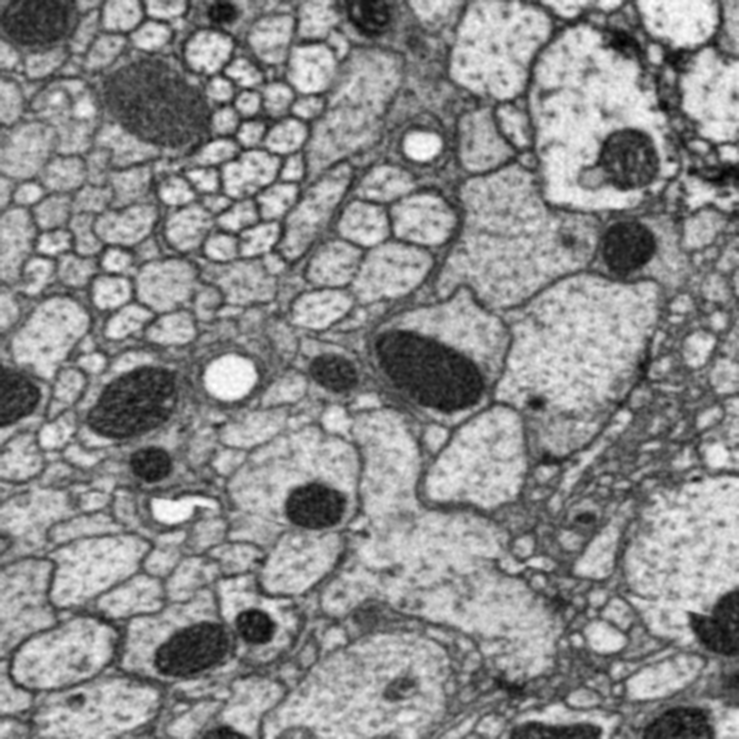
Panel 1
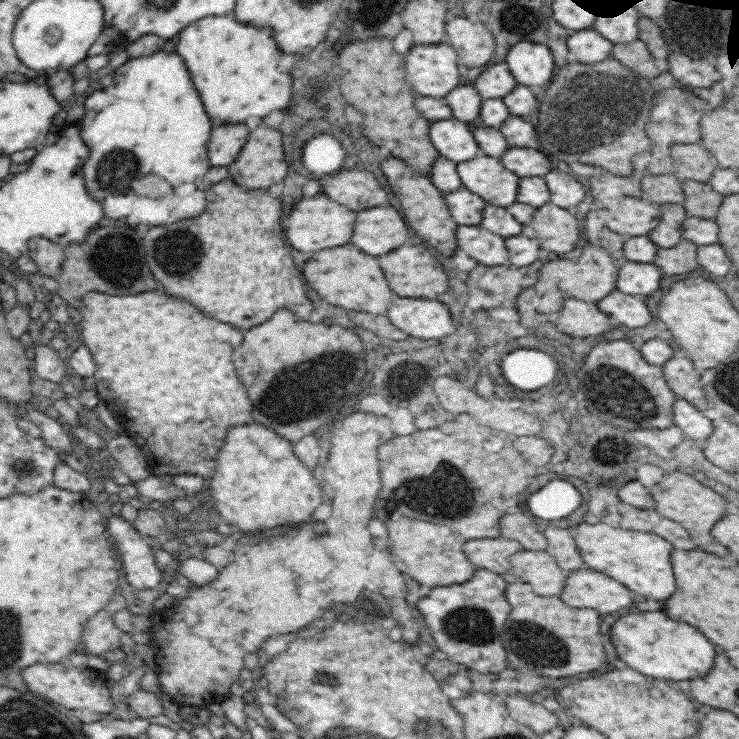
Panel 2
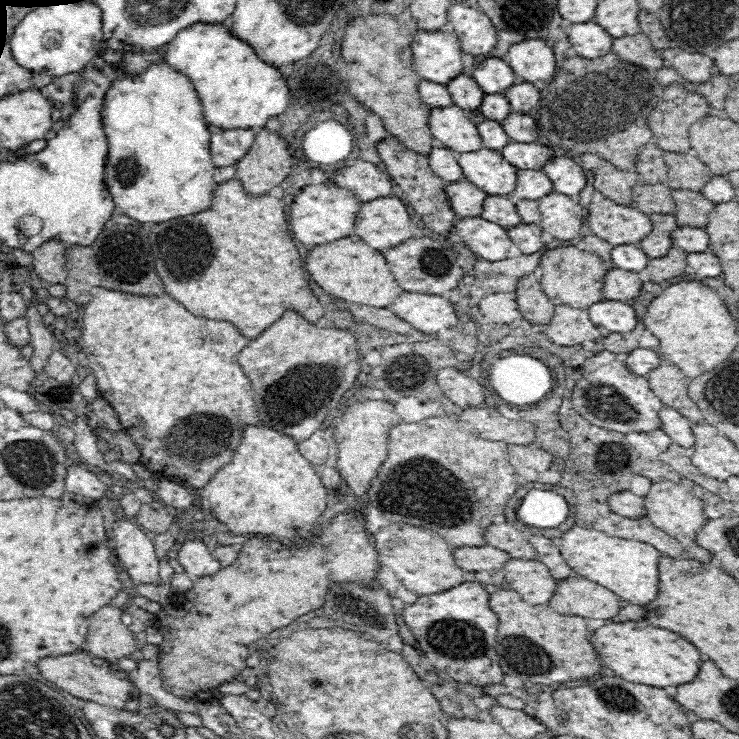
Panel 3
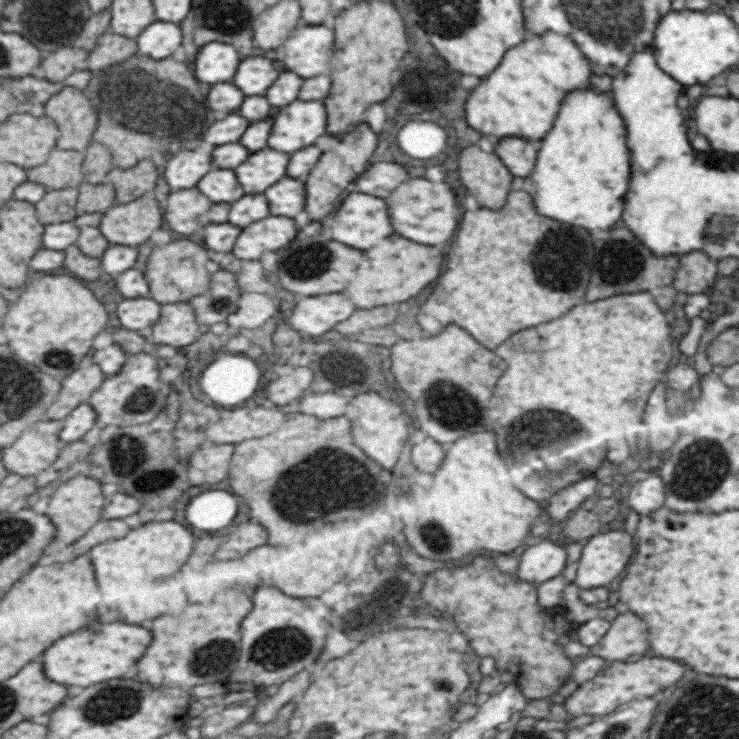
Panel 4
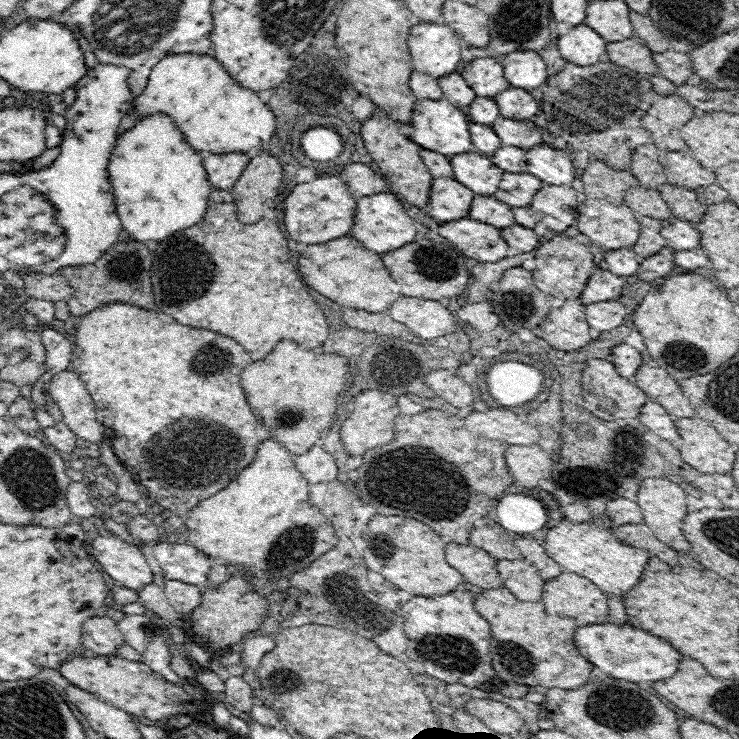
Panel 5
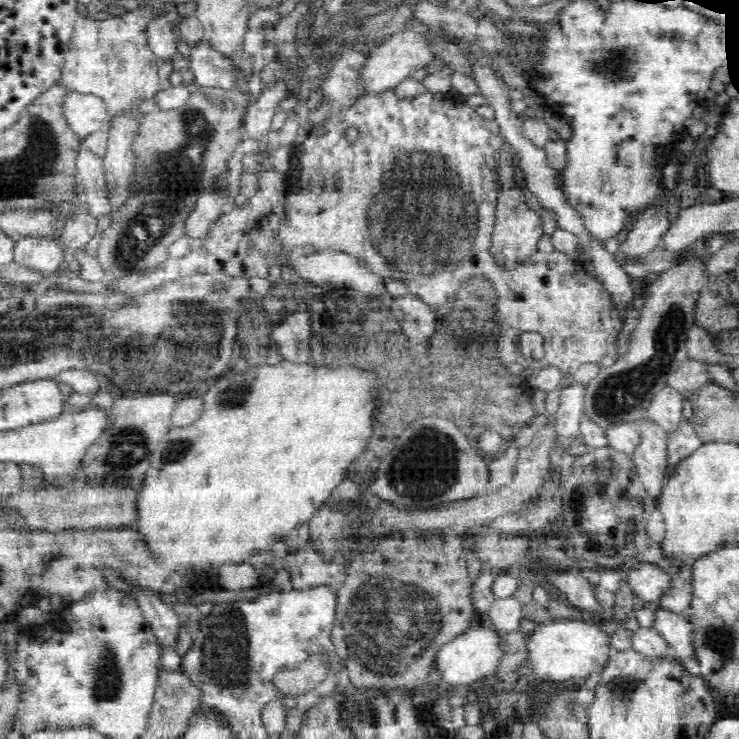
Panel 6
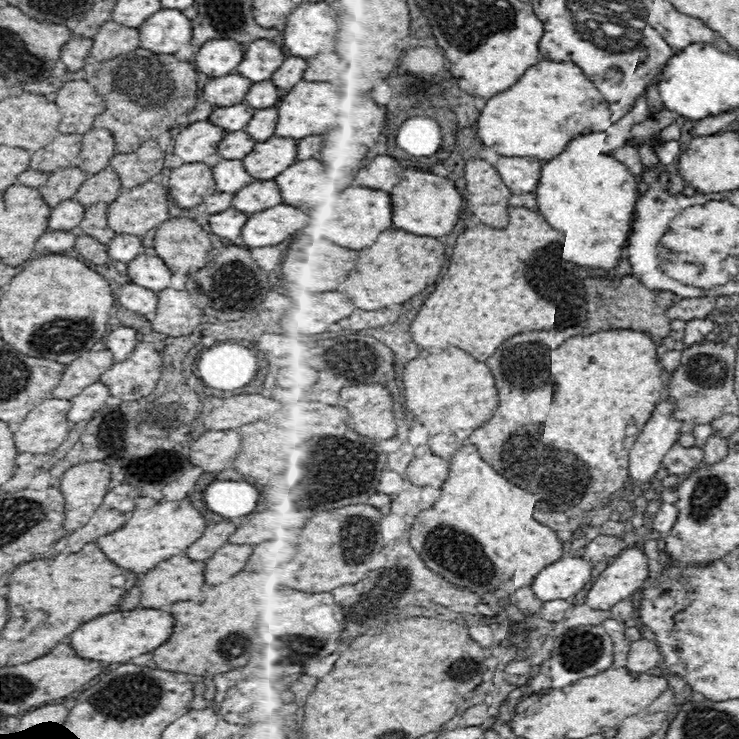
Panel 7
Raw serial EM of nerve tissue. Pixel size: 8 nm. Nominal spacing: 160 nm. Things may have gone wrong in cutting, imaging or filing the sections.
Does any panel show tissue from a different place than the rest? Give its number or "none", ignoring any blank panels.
6

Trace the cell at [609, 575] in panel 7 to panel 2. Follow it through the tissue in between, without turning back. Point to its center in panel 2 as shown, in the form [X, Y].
[140, 560]

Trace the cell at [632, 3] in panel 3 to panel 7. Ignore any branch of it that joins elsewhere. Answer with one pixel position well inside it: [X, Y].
[133, 4]

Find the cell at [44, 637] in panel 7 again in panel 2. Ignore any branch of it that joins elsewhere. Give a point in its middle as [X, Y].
[712, 593]

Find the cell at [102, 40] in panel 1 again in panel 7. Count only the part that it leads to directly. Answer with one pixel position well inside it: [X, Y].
[111, 40]

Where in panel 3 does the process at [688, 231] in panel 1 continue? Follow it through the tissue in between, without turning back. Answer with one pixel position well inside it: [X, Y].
[49, 265]

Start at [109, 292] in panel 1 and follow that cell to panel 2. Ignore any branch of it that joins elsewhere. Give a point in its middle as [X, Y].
[638, 279]

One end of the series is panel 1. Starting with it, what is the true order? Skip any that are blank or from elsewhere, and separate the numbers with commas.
1, 2, 3, 4, 5, 7

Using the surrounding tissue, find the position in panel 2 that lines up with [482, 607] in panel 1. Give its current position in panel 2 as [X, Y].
[238, 618]

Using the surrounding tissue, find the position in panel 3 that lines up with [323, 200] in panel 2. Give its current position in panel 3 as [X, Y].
[329, 191]

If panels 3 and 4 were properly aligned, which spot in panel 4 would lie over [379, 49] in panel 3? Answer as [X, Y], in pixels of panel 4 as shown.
[365, 47]

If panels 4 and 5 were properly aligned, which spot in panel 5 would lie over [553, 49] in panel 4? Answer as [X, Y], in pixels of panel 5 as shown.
[191, 51]

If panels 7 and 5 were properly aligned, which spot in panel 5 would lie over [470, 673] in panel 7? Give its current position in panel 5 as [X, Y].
[270, 678]

